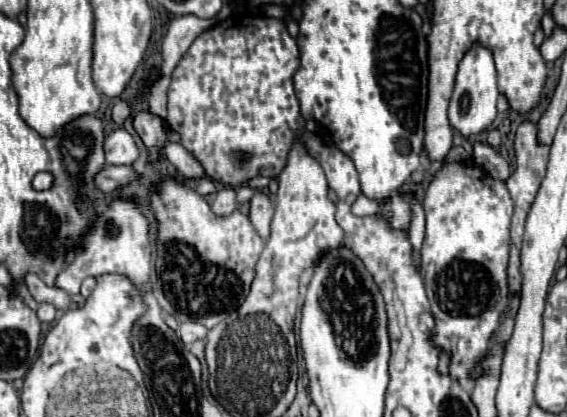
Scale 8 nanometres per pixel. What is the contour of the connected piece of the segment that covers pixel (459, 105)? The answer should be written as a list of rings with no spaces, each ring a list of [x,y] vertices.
[[[474,42],[474,46],[464,54],[464,58],[458,64],[454,96],[448,108],[452,128],[456,128],[462,136],[472,136],[482,130],[488,130],[496,118],[496,98],[498,98],[498,74],[494,68],[492,52]]]

